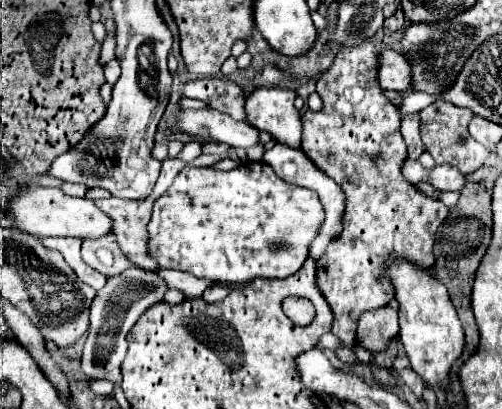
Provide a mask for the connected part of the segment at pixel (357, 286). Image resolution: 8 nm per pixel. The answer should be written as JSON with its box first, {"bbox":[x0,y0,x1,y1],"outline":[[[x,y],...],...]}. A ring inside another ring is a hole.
{"bbox":[301,41,447,365],"outline":[[[367,41],[367,43],[359,45],[359,47],[349,47],[349,49],[345,49],[345,51],[339,51],[337,57],[335,57],[335,61],[333,61],[333,65],[317,79],[317,93],[319,93],[319,97],[323,99],[321,111],[305,111],[303,117],[301,117],[301,119],[303,119],[301,151],[315,163],[315,167],[319,167],[327,177],[331,177],[335,183],[339,183],[339,187],[341,187],[343,193],[345,193],[343,229],[341,229],[341,233],[337,235],[337,239],[331,241],[331,245],[325,249],[325,253],[323,253],[315,263],[317,263],[317,287],[319,287],[323,299],[329,303],[329,307],[331,307],[331,311],[333,311],[333,327],[331,327],[331,333],[341,339],[341,347],[335,349],[335,355],[337,355],[337,359],[339,359],[341,363],[349,363],[349,365],[357,365],[357,363],[359,363],[359,361],[357,361],[357,355],[355,355],[355,345],[359,343],[359,341],[357,341],[357,323],[359,323],[359,317],[361,317],[365,311],[373,311],[373,309],[385,307],[385,305],[395,297],[395,289],[391,287],[391,283],[385,281],[385,279],[379,279],[381,273],[383,273],[385,263],[401,253],[401,257],[407,257],[411,263],[415,263],[415,265],[421,267],[421,269],[423,269],[423,267],[431,267],[431,265],[433,265],[433,259],[435,259],[435,257],[433,257],[433,239],[435,239],[435,231],[437,231],[437,227],[439,227],[439,225],[445,221],[445,217],[447,217],[447,207],[445,207],[441,201],[431,199],[431,197],[427,197],[425,193],[421,193],[421,191],[419,191],[415,185],[411,185],[411,183],[403,177],[403,173],[401,173],[401,167],[403,167],[403,163],[405,163],[405,159],[407,159],[407,149],[405,149],[403,137],[401,137],[401,133],[399,133],[401,117],[399,117],[399,113],[397,113],[397,107],[383,95],[383,89],[379,89],[379,85],[377,85],[377,81],[375,81],[377,55],[379,55],[379,49],[377,49],[375,43],[371,43],[371,41]]]}

